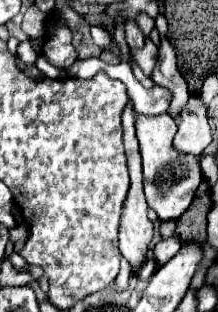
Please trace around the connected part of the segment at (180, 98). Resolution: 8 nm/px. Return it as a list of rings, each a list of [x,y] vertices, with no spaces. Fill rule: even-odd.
[[[161,36],[159,42],[159,56],[157,56],[157,64],[153,68],[151,80],[155,84],[167,86],[173,92],[173,102],[171,102],[171,116],[177,116],[183,106],[189,102],[189,90],[187,90],[187,82],[183,80],[179,68],[177,68],[177,58],[175,58],[175,50],[171,46],[171,42],[167,40],[167,36]]]

